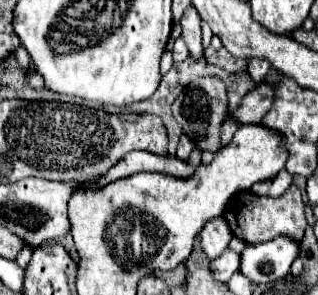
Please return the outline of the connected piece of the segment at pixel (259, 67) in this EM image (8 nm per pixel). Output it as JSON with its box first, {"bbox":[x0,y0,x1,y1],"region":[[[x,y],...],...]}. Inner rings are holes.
{"bbox":[247,59,271,83],"region":[[[249,59],[247,61],[247,71],[255,83],[261,83],[269,69],[271,69],[271,65],[267,59]]]}

